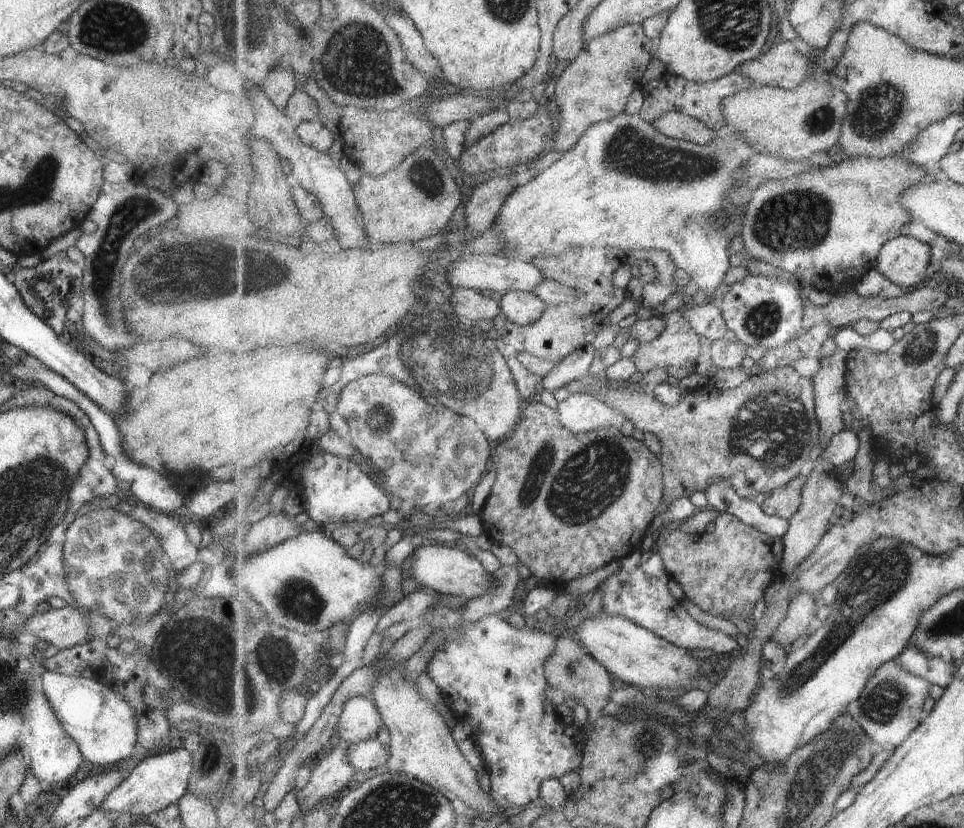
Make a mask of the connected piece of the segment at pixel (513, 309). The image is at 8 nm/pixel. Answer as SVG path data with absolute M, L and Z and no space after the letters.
M523 291L504 294L499 303L507 318L525 326L537 322L548 307L535 293Z

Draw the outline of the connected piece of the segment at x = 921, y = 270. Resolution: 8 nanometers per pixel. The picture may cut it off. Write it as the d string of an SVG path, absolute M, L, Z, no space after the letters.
M899 235L884 244L875 268L893 284L915 288L925 280L931 262L932 246L929 243L912 235Z

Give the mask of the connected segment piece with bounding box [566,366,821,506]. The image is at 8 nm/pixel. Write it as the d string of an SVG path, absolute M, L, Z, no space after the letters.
M792 367L766 370L749 377L737 388L721 390L707 383L702 389L685 392L677 406L668 407L653 393L633 393L629 389L614 389L608 382L595 375L581 377L567 388L573 393L589 393L601 399L607 406L628 416L633 426L642 432L652 432L659 437L662 453L659 458L664 471L664 500L667 506L677 499L689 498L693 492L706 490L716 482L729 479L732 487L744 499L753 500L757 494L769 494L784 489L791 480L801 474L809 475L821 448L821 421L816 411L816 395L811 377L803 377Z

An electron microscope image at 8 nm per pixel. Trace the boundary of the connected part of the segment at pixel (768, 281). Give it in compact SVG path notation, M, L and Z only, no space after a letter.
M749 274L730 285L718 306L726 326L747 346L776 349L804 332L804 296L789 279Z

